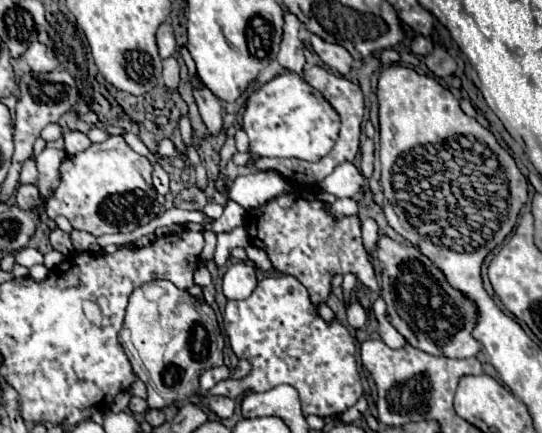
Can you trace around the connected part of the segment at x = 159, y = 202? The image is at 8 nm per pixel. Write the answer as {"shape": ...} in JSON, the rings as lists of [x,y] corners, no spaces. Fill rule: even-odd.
{"shape":[[[110,135],[110,141],[92,143],[86,151],[70,155],[60,165],[60,185],[56,187],[54,195],[44,201],[44,211],[50,219],[62,215],[70,221],[70,225],[78,231],[88,231],[92,235],[106,235],[106,233],[132,233],[136,227],[146,225],[164,209],[164,197],[156,193],[152,187],[152,165],[150,161],[136,153],[122,135]]]}

